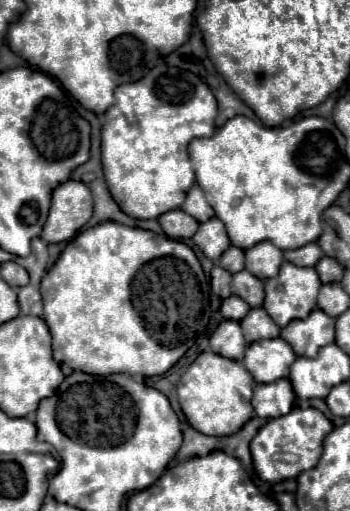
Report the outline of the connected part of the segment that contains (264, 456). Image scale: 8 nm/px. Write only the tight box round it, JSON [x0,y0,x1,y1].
[251,407,333,483]

